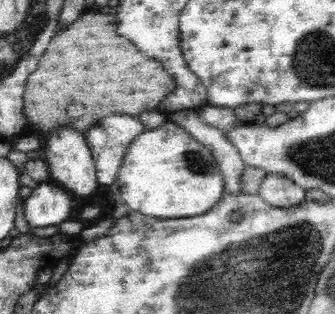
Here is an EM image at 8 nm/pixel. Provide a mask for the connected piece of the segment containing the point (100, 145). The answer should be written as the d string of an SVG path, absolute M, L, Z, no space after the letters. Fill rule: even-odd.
M112 115L82 133L94 158L99 185L114 183L130 142L143 129L138 117Z

